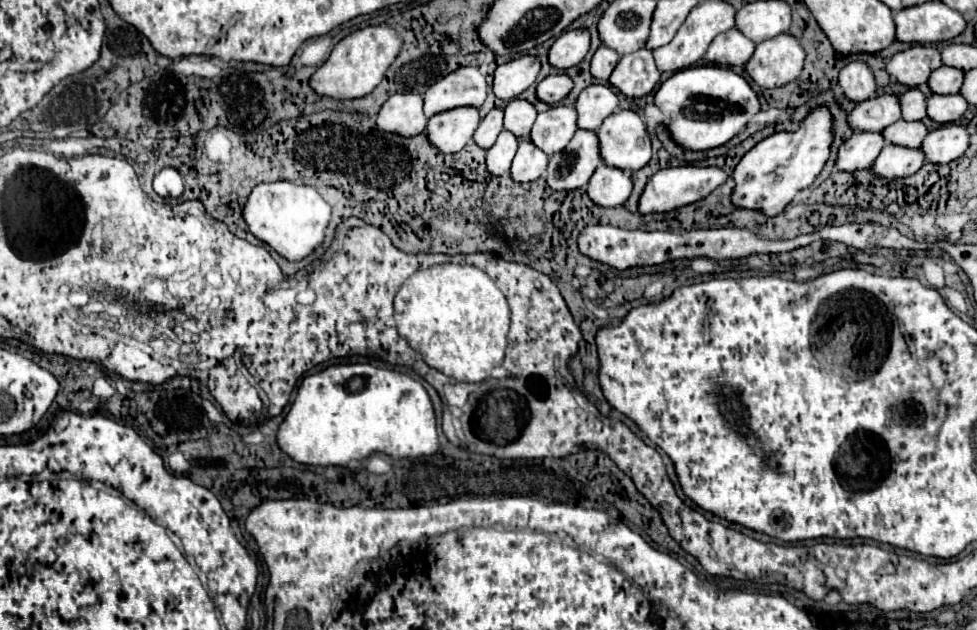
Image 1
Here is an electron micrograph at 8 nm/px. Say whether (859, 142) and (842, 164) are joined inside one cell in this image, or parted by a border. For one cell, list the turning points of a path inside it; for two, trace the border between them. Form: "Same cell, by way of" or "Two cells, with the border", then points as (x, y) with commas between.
Same cell, by way of (854, 154)

